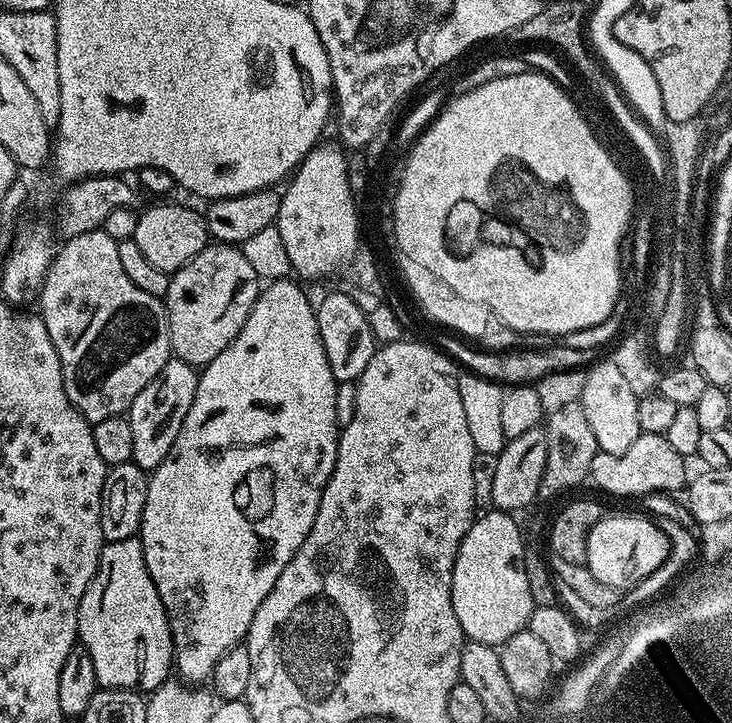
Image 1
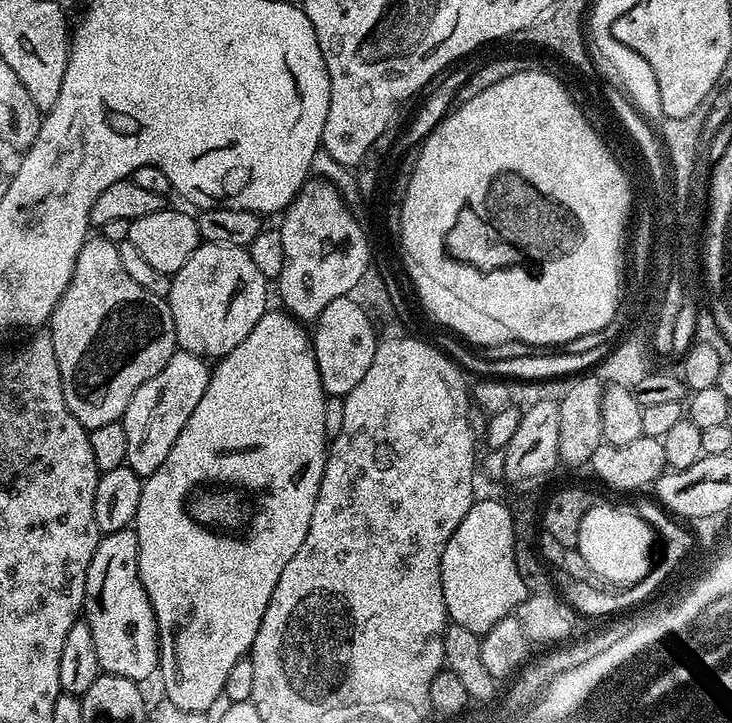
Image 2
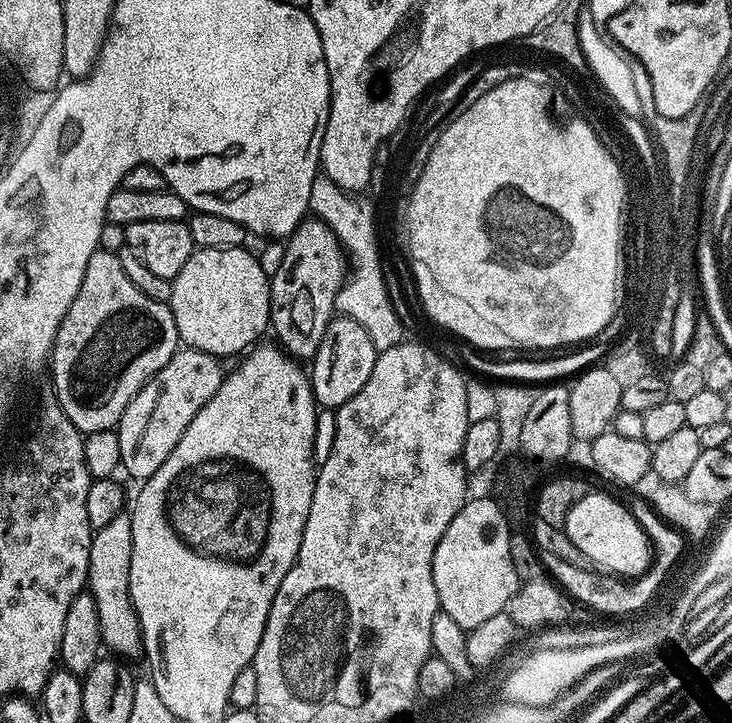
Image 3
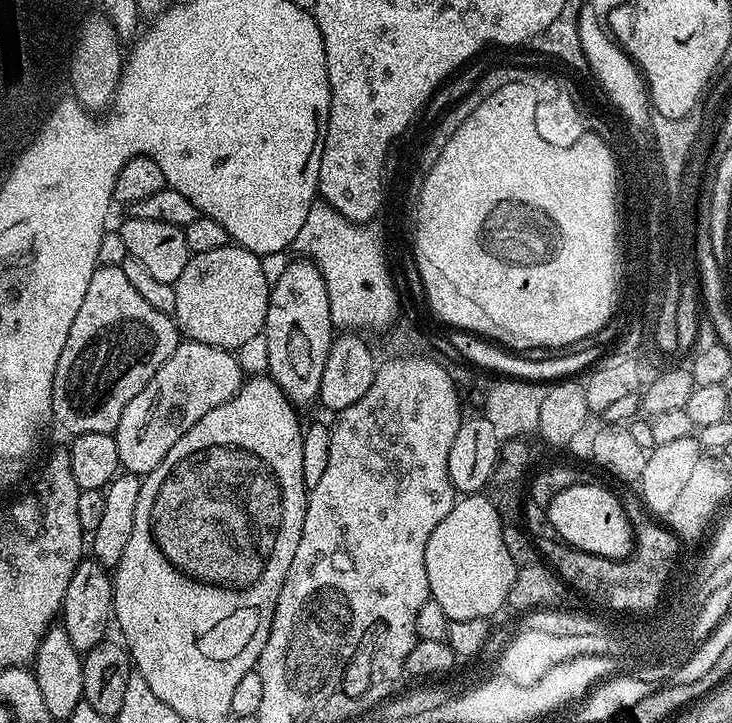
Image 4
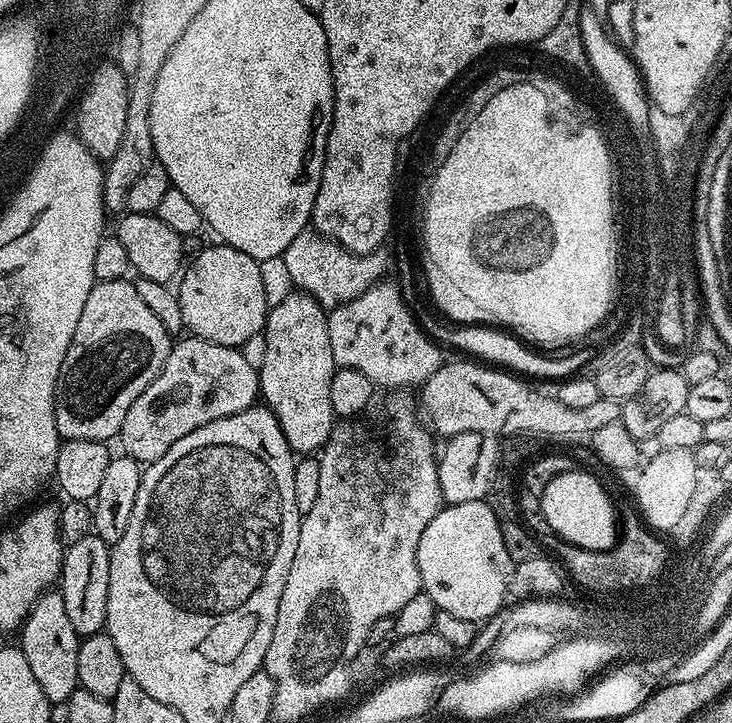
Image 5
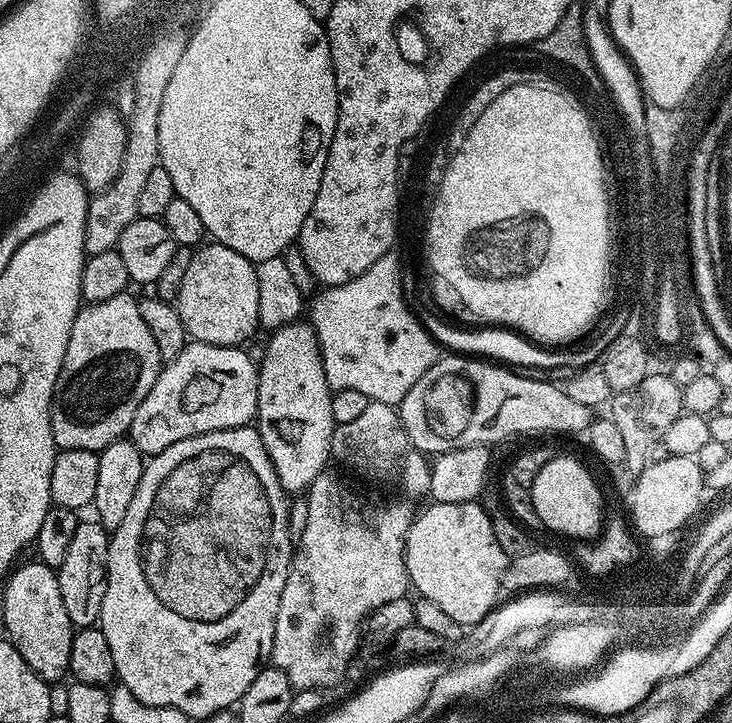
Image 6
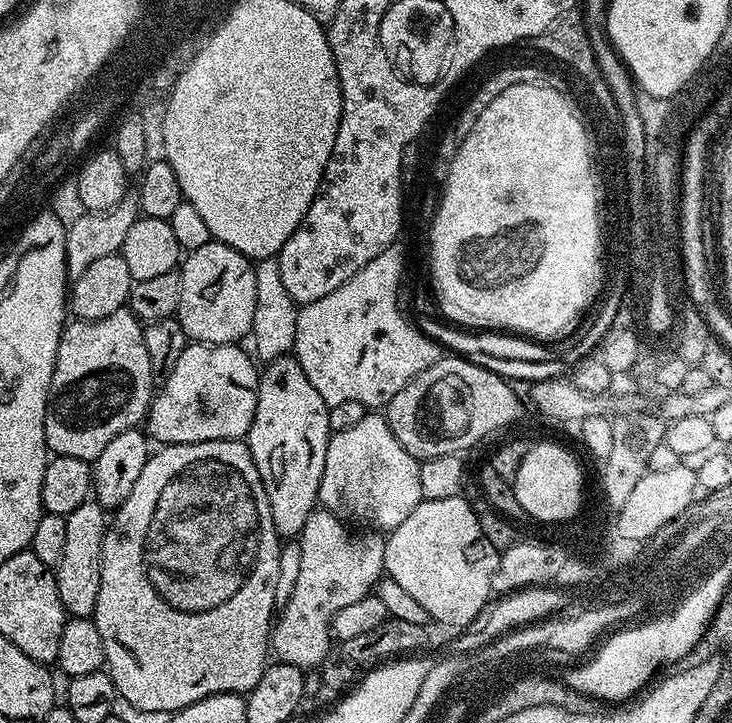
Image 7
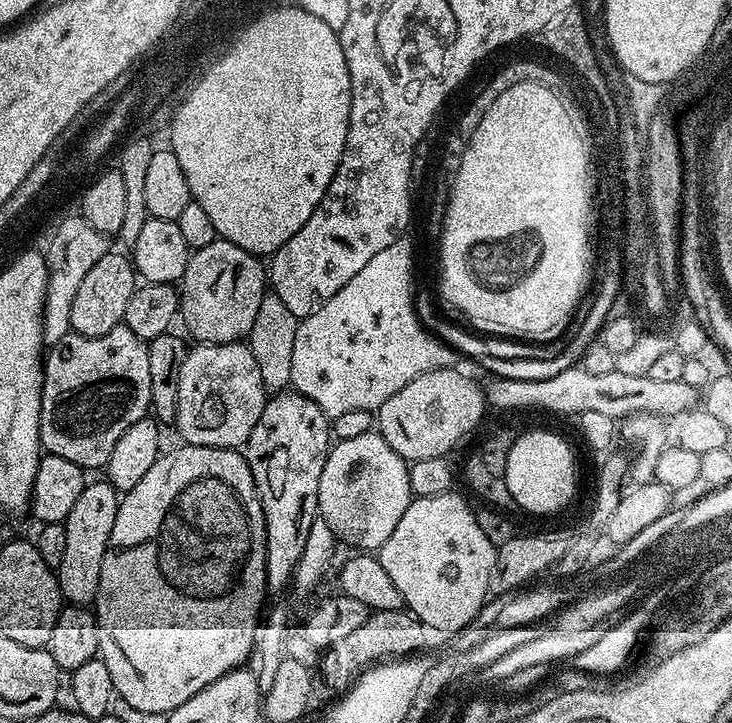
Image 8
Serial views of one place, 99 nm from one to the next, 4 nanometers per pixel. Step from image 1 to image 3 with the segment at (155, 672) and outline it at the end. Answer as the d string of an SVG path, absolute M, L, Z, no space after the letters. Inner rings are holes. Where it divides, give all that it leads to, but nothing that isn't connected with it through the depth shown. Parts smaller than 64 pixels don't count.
M127 511L120 512L106 526L95 529L90 546L87 591L94 598L98 610L100 638L109 653L120 658L139 657L142 652L140 623L130 602L130 554L132 553L132 518Z

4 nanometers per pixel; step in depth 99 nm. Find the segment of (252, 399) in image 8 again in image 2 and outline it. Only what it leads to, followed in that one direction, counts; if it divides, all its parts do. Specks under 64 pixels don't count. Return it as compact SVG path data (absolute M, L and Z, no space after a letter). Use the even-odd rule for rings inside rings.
M177 350L150 382L138 386L122 417L126 430L126 467L134 470L134 474L147 478L166 462L166 454L170 454L174 442L178 442L182 426L190 422L194 406L198 406L202 394L206 394L209 375L210 364L205 357Z

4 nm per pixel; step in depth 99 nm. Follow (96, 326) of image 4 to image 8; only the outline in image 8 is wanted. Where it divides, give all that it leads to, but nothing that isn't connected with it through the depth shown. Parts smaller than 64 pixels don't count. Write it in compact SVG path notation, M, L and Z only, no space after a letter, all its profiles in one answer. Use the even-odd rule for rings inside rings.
M123 326L101 336L83 336L68 331L58 342L47 349L44 365L44 385L40 399L40 447L45 453L66 458L85 470L103 469L110 454L114 454L114 442L134 422L149 415L150 358L148 345Z

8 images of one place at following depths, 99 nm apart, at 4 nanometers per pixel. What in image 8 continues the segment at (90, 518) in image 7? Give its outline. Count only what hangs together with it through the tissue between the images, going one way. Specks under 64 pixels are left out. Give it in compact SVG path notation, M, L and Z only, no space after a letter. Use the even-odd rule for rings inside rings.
M100 478L97 484L85 483L74 510L64 520L66 530L66 550L62 553L62 562L58 569L60 595L69 605L88 606L95 601L96 591L102 574L102 558L110 542L110 530L114 530L114 518L118 514L120 496L116 487L107 479Z

